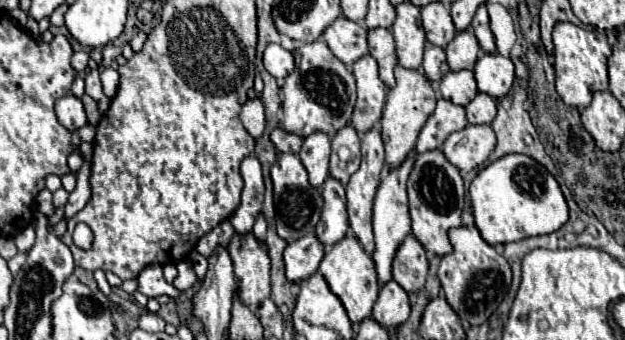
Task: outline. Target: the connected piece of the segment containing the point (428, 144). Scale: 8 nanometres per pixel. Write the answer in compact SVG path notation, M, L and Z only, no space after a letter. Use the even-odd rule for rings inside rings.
M440 99L418 135L416 151L424 153L430 149L440 149L450 133L464 129L466 125L466 109L462 105L454 105L452 101Z

